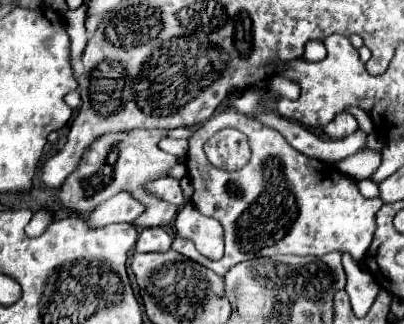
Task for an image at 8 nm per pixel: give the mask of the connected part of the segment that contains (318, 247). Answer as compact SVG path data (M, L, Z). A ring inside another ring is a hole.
M233 107L207 119L191 137L185 159L187 175L195 187L191 203L205 217L215 217L225 229L225 255L219 261L209 261L199 255L189 239L175 237L171 249L201 263L203 267L225 275L231 265L247 259L273 255L325 255L329 251L347 251L355 261L361 261L375 231L375 211L383 205L379 197L365 199L353 179L339 175L335 167L317 159L309 159L295 151L279 131L261 125L249 115L237 113ZM225 127L243 131L251 145L251 159L239 171L213 167L203 153L203 141Z

